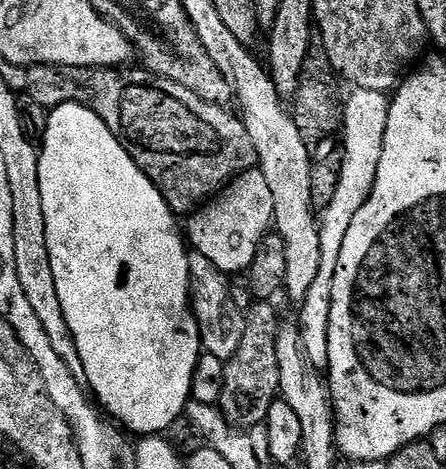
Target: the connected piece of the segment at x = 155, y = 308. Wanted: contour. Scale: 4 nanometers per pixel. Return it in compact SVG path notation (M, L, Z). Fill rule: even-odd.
M72 102L62 106L54 106L48 111L48 122L43 131L45 143L40 143L39 157L39 192L43 192L43 216L47 224L47 252L51 256L51 272L55 272L55 292L59 292L59 304L63 304L63 316L67 320L67 328L71 328L71 336L75 340L75 348L79 352L79 360L85 369L84 381L89 382L92 397L98 398L100 409L114 423L120 424L126 431L134 430L137 436L157 436L168 431L169 425L176 418L182 417L185 405L193 393L193 373L195 364L201 359L203 347L201 333L189 304L189 255L183 230L177 227L178 219L173 209L163 200L159 188L135 164L135 160L119 144L117 137L110 132L107 124L95 116L87 108Z

